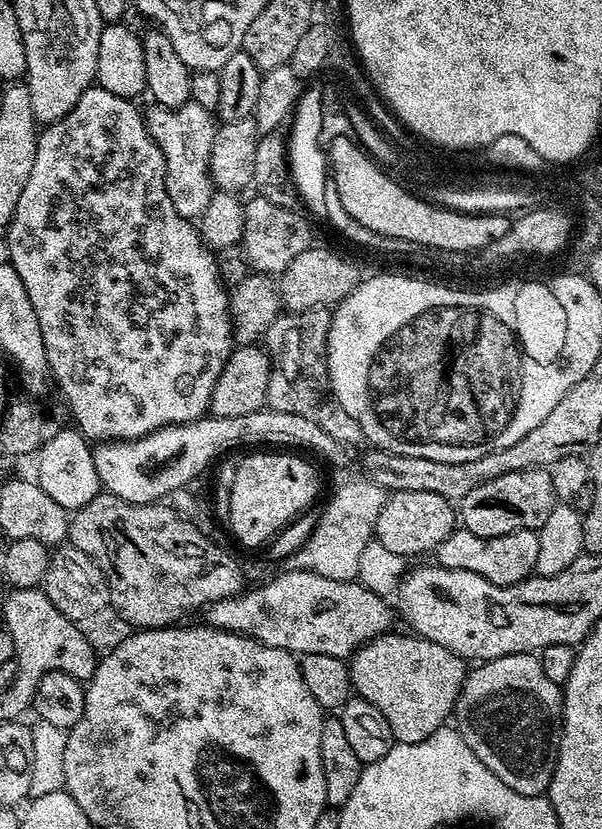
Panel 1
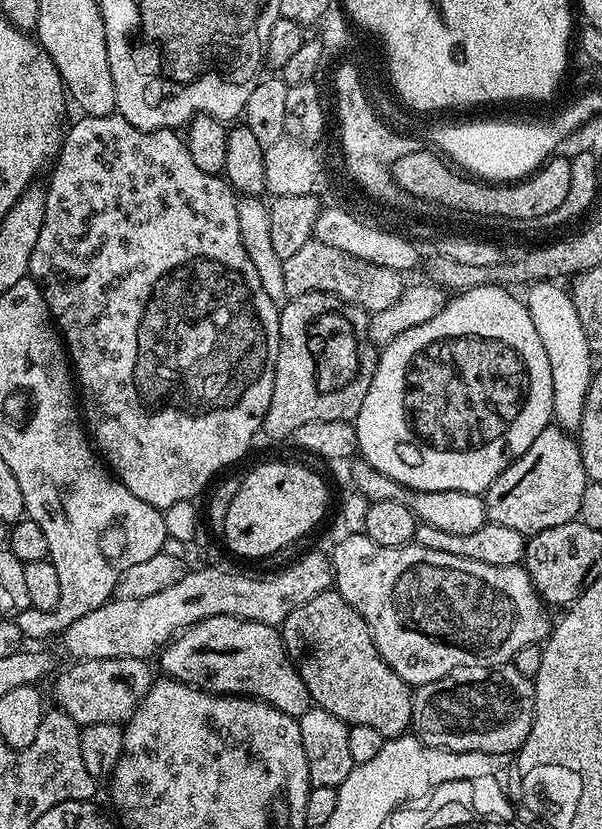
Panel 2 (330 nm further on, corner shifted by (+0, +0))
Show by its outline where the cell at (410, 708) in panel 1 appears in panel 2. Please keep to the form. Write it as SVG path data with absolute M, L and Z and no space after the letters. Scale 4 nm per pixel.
M323 592L310 598L310 602L298 606L298 610L284 619L279 633L288 656L299 667L300 677L306 682L315 707L330 710L334 718L342 718L342 722L350 726L374 726L374 730L386 738L403 736L411 729L413 689L402 678L398 678L382 654L378 654L362 614L358 614L358 610L354 610L354 606L350 606L350 602L346 602L339 592Z

